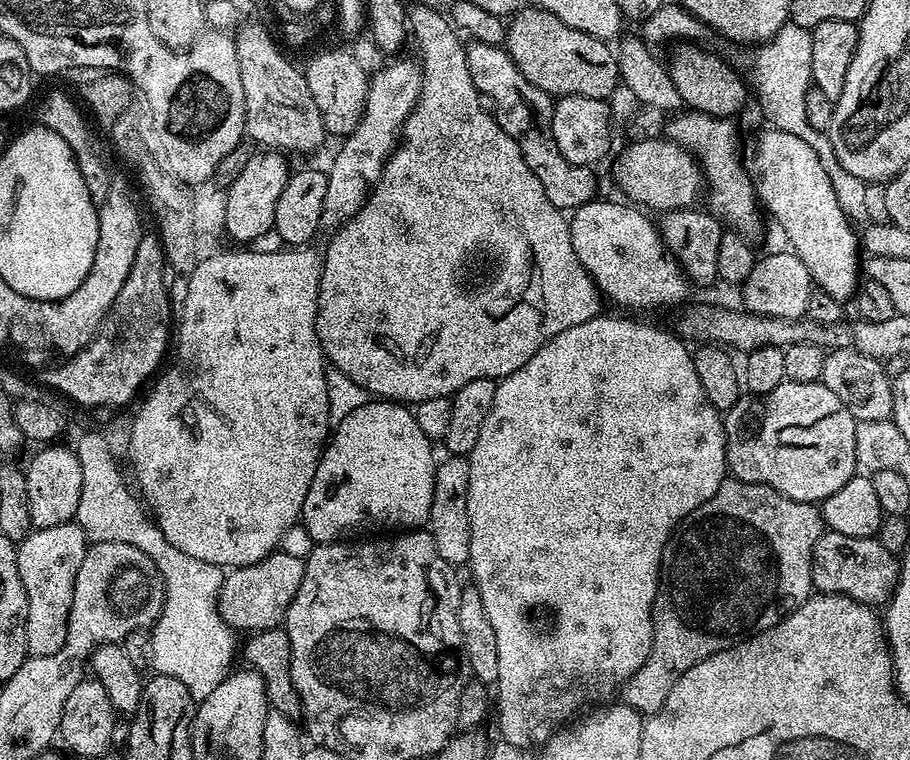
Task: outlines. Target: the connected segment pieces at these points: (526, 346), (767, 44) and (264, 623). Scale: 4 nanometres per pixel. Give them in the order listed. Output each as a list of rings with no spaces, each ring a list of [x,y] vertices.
[[[416,2],[406,13],[407,27],[412,36],[416,35],[416,44],[420,47],[422,86],[414,110],[410,110],[404,123],[398,147],[389,156],[384,173],[380,175],[367,202],[331,233],[332,241],[328,249],[323,249],[320,289],[316,299],[316,333],[325,361],[335,371],[346,374],[346,378],[362,386],[373,397],[415,406],[426,398],[451,398],[459,388],[466,386],[466,382],[474,382],[478,378],[499,382],[514,374],[514,370],[526,366],[526,362],[530,362],[530,358],[538,354],[538,350],[546,346],[550,338],[562,334],[562,330],[570,330],[570,326],[582,326],[582,322],[590,322],[590,318],[601,315],[602,297],[600,288],[592,280],[586,266],[582,266],[578,254],[574,254],[569,217],[556,208],[550,198],[546,198],[542,182],[538,182],[538,178],[534,178],[534,170],[526,166],[515,136],[506,134],[495,115],[482,103],[480,92],[474,86],[474,78],[470,74],[470,66],[466,66],[466,44],[461,33],[439,7]]]
[[[793,22],[782,25],[778,34],[774,34],[770,40],[764,41],[753,51],[756,53],[752,56],[750,84],[755,95],[756,92],[760,95],[760,108],[769,120],[767,123],[778,130],[798,134],[802,142],[810,142],[810,150],[818,154],[818,162],[826,166],[826,174],[830,174],[832,181],[840,182],[840,179],[845,179],[846,173],[834,154],[834,146],[825,133],[814,130],[806,122],[806,94],[808,89],[813,87],[810,70],[813,47],[814,42],[809,29]]]
[[[279,550],[262,558],[262,562],[231,569],[224,577],[216,599],[220,617],[228,623],[229,628],[245,628],[248,634],[281,627],[290,602],[294,602],[294,594],[298,594],[298,586],[302,586],[303,573],[304,560]]]

